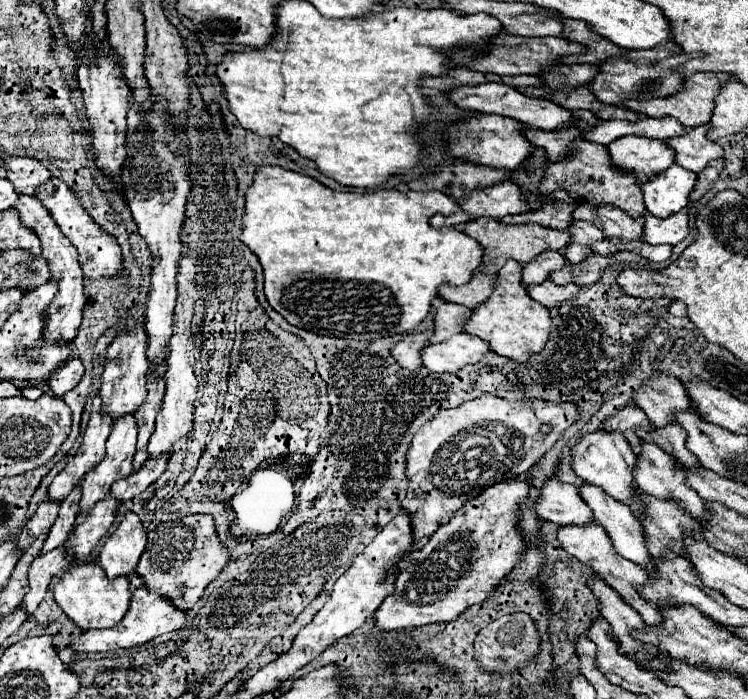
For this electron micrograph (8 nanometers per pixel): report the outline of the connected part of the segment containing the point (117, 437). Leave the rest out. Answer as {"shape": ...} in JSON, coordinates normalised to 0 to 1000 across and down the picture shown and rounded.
{"shape":[[[179,594],[158,597],[150,605],[150,619],[142,631],[139,657],[123,668],[110,685],[110,717],[107,728],[120,728],[139,705],[147,702],[147,694],[160,682],[176,677],[176,654],[182,648],[182,619],[184,608]]]}

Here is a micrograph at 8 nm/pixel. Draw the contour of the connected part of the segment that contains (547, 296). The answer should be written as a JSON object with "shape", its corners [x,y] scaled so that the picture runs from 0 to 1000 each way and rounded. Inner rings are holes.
{"shape":[[[730,399],[727,405],[719,405],[719,408],[703,408],[706,422],[733,442],[749,431],[757,431],[759,425],[767,425],[770,413],[773,413],[773,408],[767,408],[767,405],[765,408],[743,408],[735,399]]]}

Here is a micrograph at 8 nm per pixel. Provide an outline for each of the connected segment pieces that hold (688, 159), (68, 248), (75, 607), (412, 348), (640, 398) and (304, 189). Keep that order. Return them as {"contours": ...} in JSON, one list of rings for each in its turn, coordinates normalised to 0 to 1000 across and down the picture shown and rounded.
{"contours":[[[[944,179],[918,185],[914,193],[898,196],[890,202],[896,213],[901,213],[901,230],[925,247],[936,247],[947,230],[968,225],[968,216],[955,202],[944,196]]],[[[32,279],[24,282],[21,290],[16,293],[16,299],[21,299],[27,305],[27,319],[37,328],[43,328],[59,356],[59,371],[64,373],[64,385],[70,391],[70,402],[78,405],[78,419],[70,428],[70,433],[61,439],[59,445],[59,474],[56,482],[61,491],[67,494],[78,494],[78,491],[96,491],[99,482],[104,479],[104,468],[110,459],[110,442],[112,442],[112,416],[110,416],[110,385],[107,376],[102,373],[102,356],[99,351],[80,333],[80,325],[70,316],[70,310],[64,310],[64,302],[43,282],[43,279]]],[[[128,805],[96,811],[72,840],[72,860],[107,900],[139,900],[163,888],[174,866],[174,843],[168,825],[144,828],[139,814]]],[[[543,482],[535,485],[527,496],[524,496],[524,511],[532,516],[535,525],[556,531],[561,525],[561,499],[570,494],[570,488],[564,485],[553,485],[553,482]]],[[[877,534],[877,539],[866,542],[845,565],[845,574],[866,594],[874,611],[901,602],[901,585],[925,588],[914,551],[893,534]]],[[[345,239],[337,265],[329,270],[329,302],[324,310],[324,336],[321,345],[345,368],[345,373],[350,376],[353,385],[353,422],[361,433],[361,439],[366,445],[372,445],[388,465],[412,471],[417,476],[428,476],[428,479],[441,479],[441,482],[455,482],[455,485],[508,485],[508,482],[524,482],[524,479],[537,479],[551,474],[575,445],[578,428],[583,425],[583,413],[591,405],[602,405],[602,408],[620,408],[628,402],[634,385],[642,379],[642,368],[644,368],[644,353],[626,339],[623,333],[607,328],[607,325],[591,325],[591,328],[580,328],[575,325],[575,310],[583,305],[591,308],[604,308],[607,302],[612,302],[615,296],[610,293],[610,288],[604,288],[599,279],[583,276],[583,273],[497,273],[497,276],[468,276],[468,273],[444,273],[439,268],[433,268],[430,262],[425,262],[417,253],[409,253],[404,247],[393,247],[393,245],[382,245],[377,239]]]]}

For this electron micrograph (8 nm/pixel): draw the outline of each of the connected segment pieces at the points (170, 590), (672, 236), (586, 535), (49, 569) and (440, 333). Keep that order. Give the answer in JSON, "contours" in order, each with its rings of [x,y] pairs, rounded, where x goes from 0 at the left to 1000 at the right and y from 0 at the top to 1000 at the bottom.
{"contours":[[[[251,737],[235,745],[214,748],[206,760],[198,763],[198,777],[182,808],[182,820],[195,843],[230,860],[235,871],[251,874],[270,854],[278,834],[294,823],[305,800],[307,791],[294,780],[283,740]]],[[[912,299],[890,313],[877,313],[874,308],[864,305],[861,319],[861,336],[858,345],[869,351],[904,351],[920,336],[920,299]]],[[[799,748],[751,751],[751,754],[746,754],[746,774],[749,774],[749,780],[751,780],[754,788],[759,788],[765,797],[770,797],[773,803],[778,803],[781,808],[791,811],[794,820],[797,820],[805,831],[810,831],[845,871],[850,871],[850,874],[856,877],[856,883],[861,886],[861,891],[877,894],[880,888],[885,888],[880,871],[877,871],[872,863],[861,860],[861,857],[853,851],[853,845],[850,845],[853,837],[861,837],[861,834],[866,831],[864,817],[861,817],[856,808],[850,808],[850,805],[845,805],[845,803],[829,797],[829,794],[818,785],[818,777],[813,774],[813,768],[810,768],[810,763],[807,763],[807,754],[802,754]]],[[[86,780],[51,794],[37,817],[37,831],[40,831],[40,845],[32,851],[32,871],[37,880],[43,880],[43,874],[53,866],[53,860],[59,857],[67,831],[72,828],[75,820],[80,820],[83,814],[91,814],[96,808],[96,794],[88,791],[91,785]]],[[[591,433],[583,442],[580,451],[580,482],[578,488],[594,488],[607,476],[615,476],[615,465],[620,465],[620,459],[626,456],[628,442],[620,436],[610,436],[610,433]]]]}

